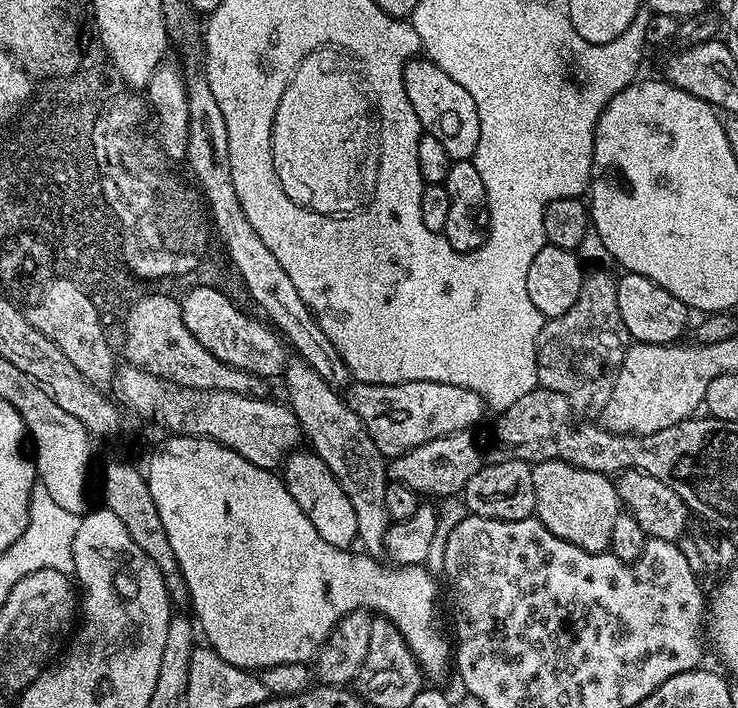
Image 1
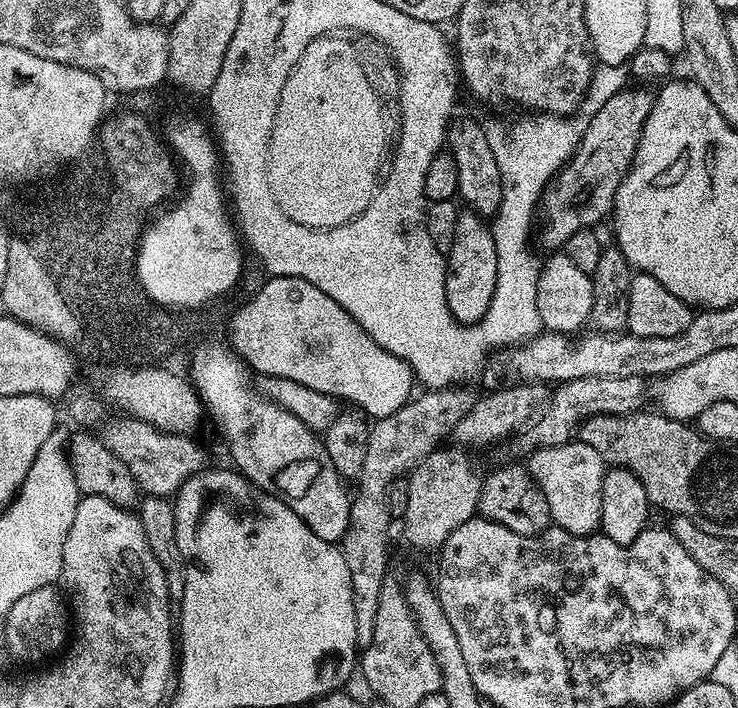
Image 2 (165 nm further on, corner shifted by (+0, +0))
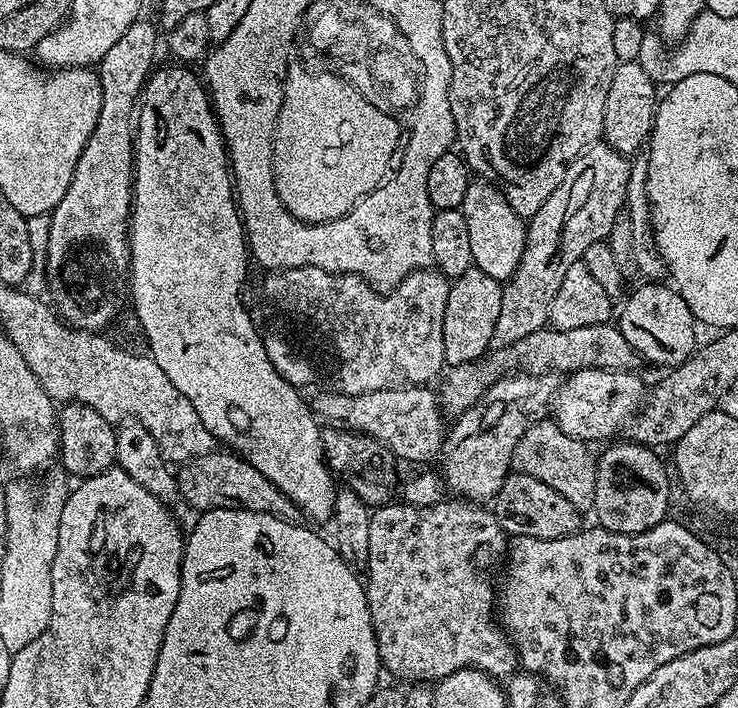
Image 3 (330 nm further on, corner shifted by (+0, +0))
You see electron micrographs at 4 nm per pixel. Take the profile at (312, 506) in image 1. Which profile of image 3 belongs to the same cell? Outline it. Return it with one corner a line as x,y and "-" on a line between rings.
184,66
176,68
157,67
148,78
142,93
142,103
138,108
140,125
138,126
138,139
140,140
140,165
135,168
134,173
134,195
132,197
132,214
130,217
130,241
134,246
134,298
136,304
140,304
140,317
142,323
148,324
148,337
150,342
147,351
153,360
162,366
162,374
174,382
175,388
181,394
186,394
198,410
198,418
202,418
202,426
210,430
221,445
227,446
237,456
241,456
246,463
254,466
258,474
263,474
265,478
270,478
290,502
299,510
301,517
309,516
312,520
331,521
332,511
334,510
334,498
338,487
334,474
328,469
328,463
324,461
324,451
322,450
322,438
320,437
322,428
316,419
316,413
312,411
309,401
300,397
301,389
295,384
286,382
278,370
274,370
274,362
266,354
264,336
256,329
256,324
252,321
250,313
244,309
244,304
240,301
240,291
244,288
244,275
248,272
250,265
250,252
246,247
246,229
240,218
237,197
234,195
234,177
230,171
230,161
226,151
226,145
212,107
212,101
201,77
196,76

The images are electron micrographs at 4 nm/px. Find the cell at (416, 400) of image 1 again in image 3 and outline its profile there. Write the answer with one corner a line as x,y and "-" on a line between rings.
583,368
571,373
565,379
569,380
565,384
563,381
556,389
550,409
551,419
562,430
562,434
570,434
570,438
585,442
611,441
615,437
612,435
631,421
646,399
646,387
636,374
632,370
619,372
609,368

